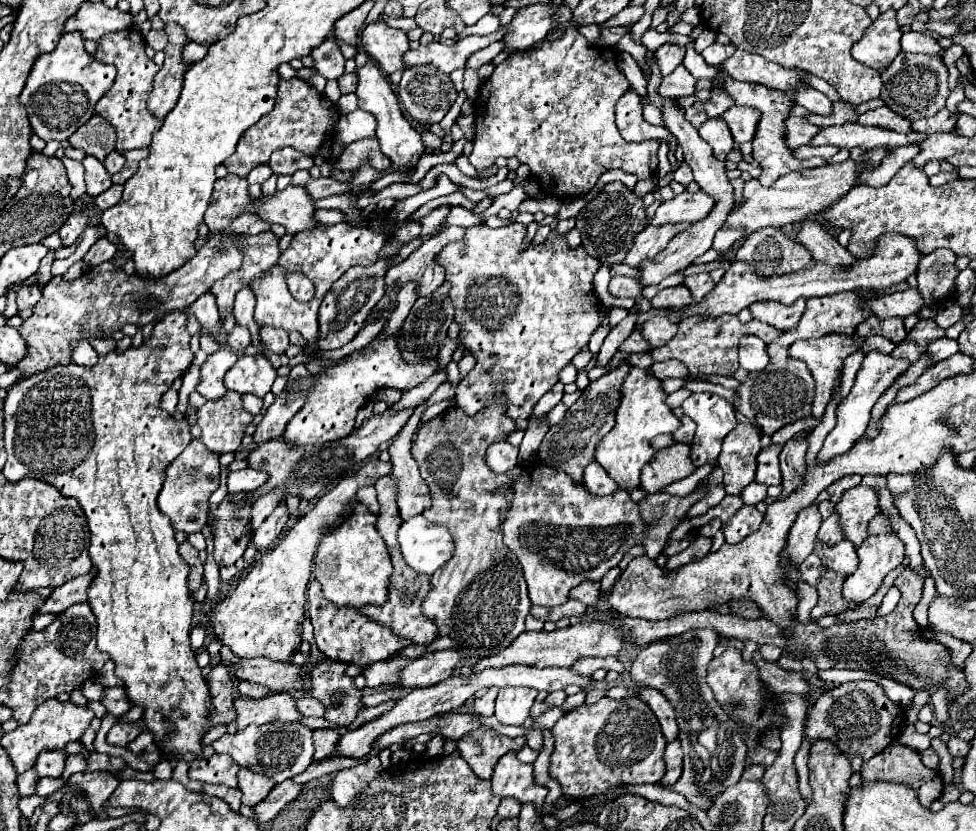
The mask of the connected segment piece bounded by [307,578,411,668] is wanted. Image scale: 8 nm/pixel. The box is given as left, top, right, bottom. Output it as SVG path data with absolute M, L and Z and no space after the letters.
M315 578L309 580L307 586L307 610L315 628L315 642L317 648L331 660L337 662L345 662L345 664L355 664L355 666L371 666L379 660L387 660L391 654L395 654L397 650L409 646L411 642L395 636L387 626L373 622L367 616L359 614L357 610L351 608L337 608L331 606L331 602L327 602L327 598L323 598L321 586Z

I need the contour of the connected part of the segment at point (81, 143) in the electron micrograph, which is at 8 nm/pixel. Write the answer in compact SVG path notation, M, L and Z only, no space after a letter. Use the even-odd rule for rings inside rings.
M95 114L87 126L79 126L79 130L71 134L69 142L73 148L81 148L85 154L95 156L103 162L105 156L115 150L115 138L115 128Z

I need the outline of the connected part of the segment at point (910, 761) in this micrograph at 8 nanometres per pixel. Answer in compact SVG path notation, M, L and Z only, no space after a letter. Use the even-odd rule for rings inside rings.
M893 742L891 746L883 748L873 758L863 762L861 778L863 780L907 782L909 786L913 786L917 790L919 800L927 808L935 798L939 798L939 794L943 790L941 774L937 770L927 768L919 756L919 752L915 752L909 746L903 746L899 742Z

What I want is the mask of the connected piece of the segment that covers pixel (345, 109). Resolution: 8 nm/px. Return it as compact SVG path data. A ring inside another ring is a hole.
M356 93L341 95L336 104L337 110L340 110L342 115L348 114L349 112L352 112L359 108Z

